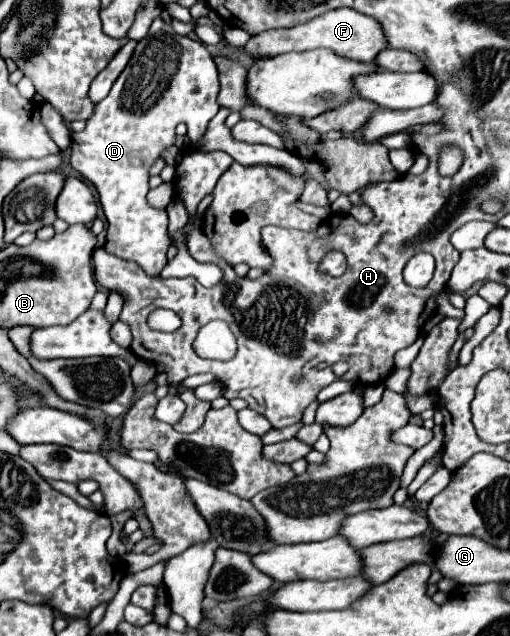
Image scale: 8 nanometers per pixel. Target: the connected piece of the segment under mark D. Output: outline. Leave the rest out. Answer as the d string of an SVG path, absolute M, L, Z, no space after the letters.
M156 18L148 34L142 40L138 40L130 62L126 64L126 68L114 82L110 94L102 102L96 104L94 114L86 122L86 128L72 136L70 164L76 172L80 172L86 180L94 184L104 216L108 220L104 248L118 258L134 260L150 276L158 276L162 268L166 266L168 262L166 252L170 246L170 236L166 230L168 226L166 212L156 210L148 206L146 202L148 168L158 160L164 148L172 146L176 124L180 122L188 124L190 142L200 140L200 136L206 132L208 122L220 110L216 102L218 88L220 86L218 86L218 76L216 76L216 64L212 60L210 50L198 40L190 40L188 36L176 34L170 24L166 24L162 18Z

